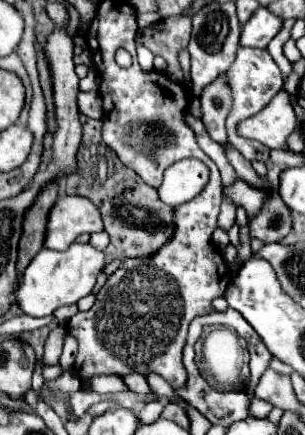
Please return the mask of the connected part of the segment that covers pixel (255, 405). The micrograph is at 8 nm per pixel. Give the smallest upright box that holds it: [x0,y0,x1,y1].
[251,399,272,418]

